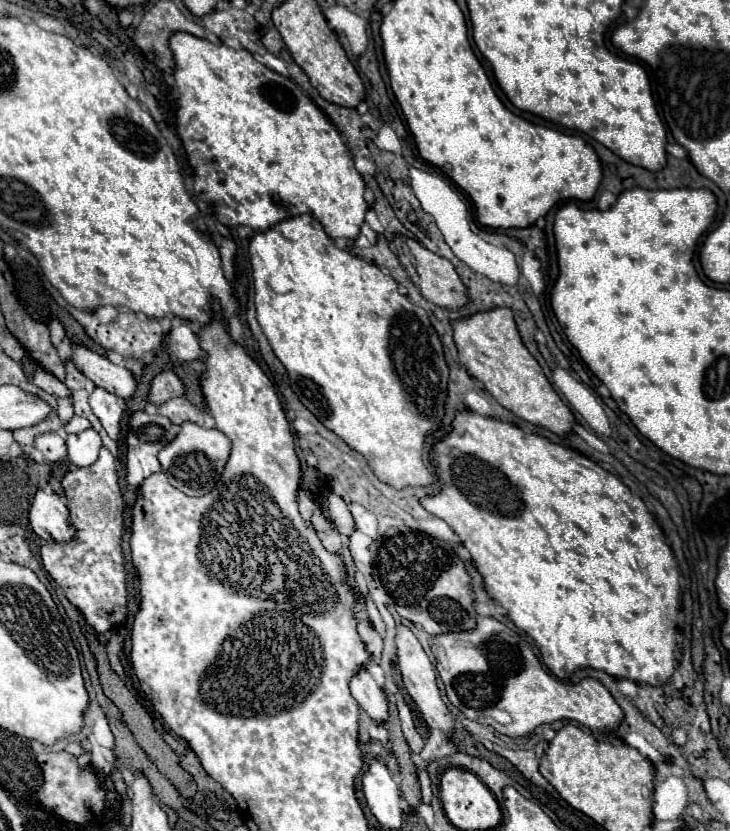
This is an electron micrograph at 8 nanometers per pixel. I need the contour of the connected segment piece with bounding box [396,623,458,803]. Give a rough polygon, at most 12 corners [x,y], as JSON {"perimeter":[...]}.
{"perimeter":[[396,625],[404,687],[428,723],[420,751],[422,803],[432,799],[428,765],[456,751],[458,721],[440,697],[434,665],[408,627]]}

